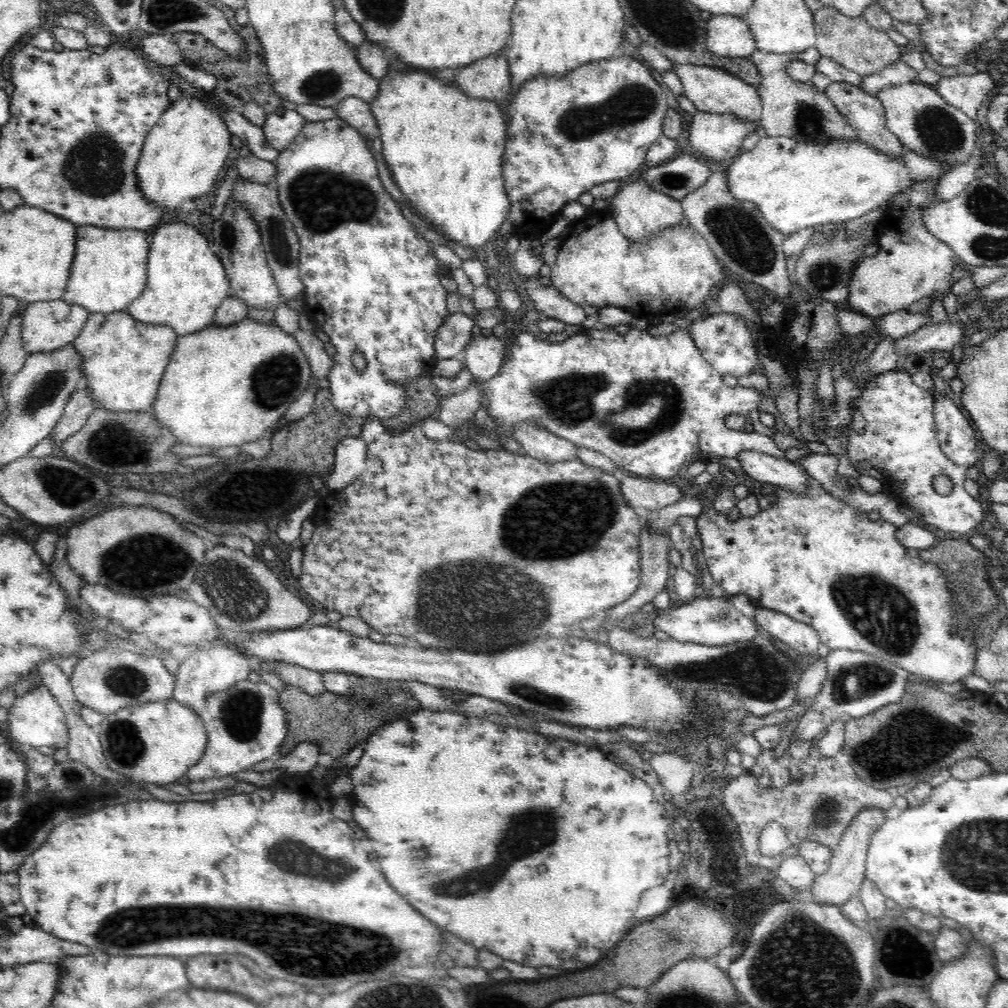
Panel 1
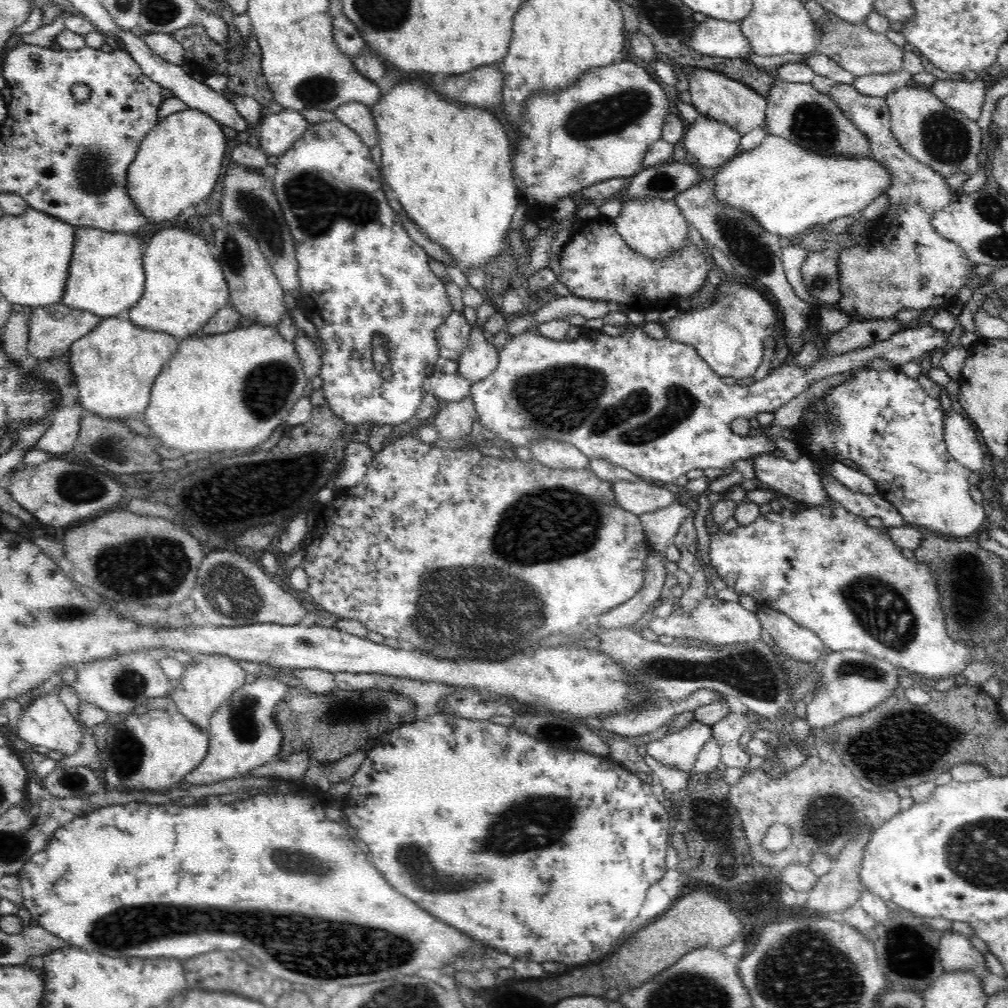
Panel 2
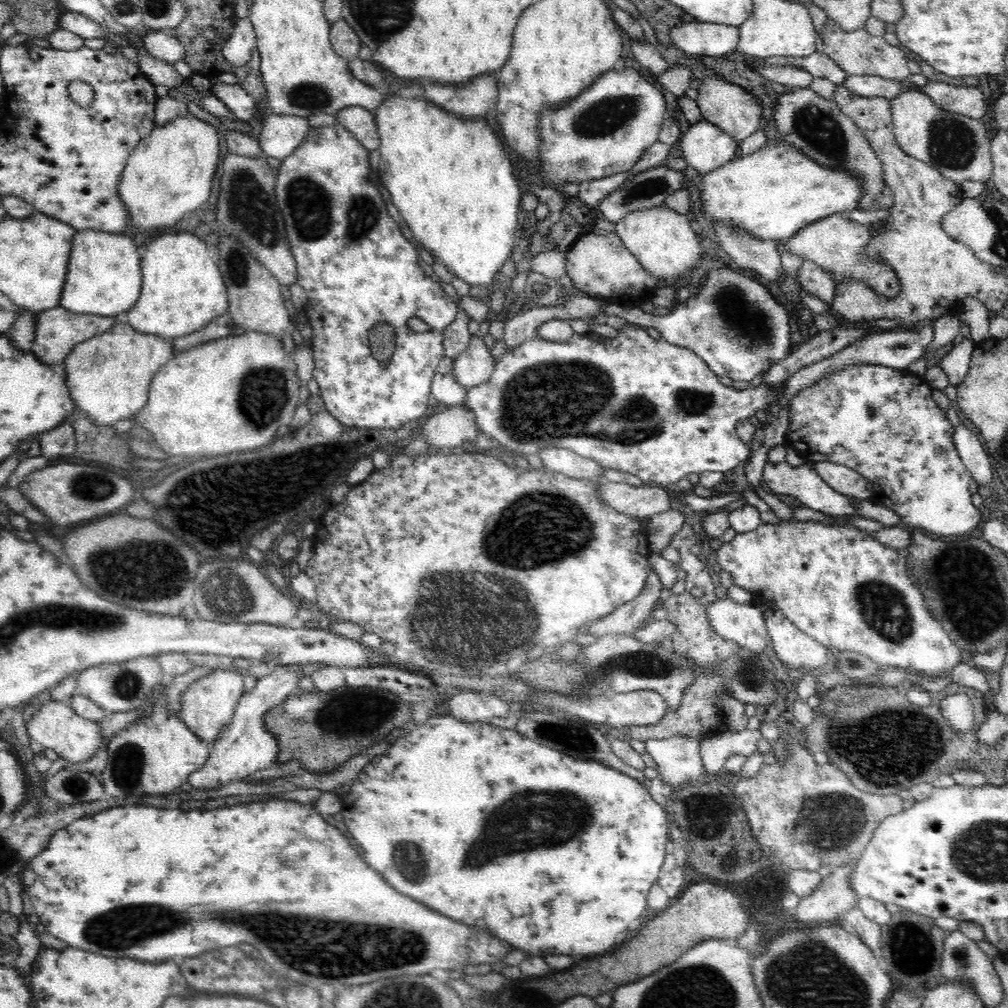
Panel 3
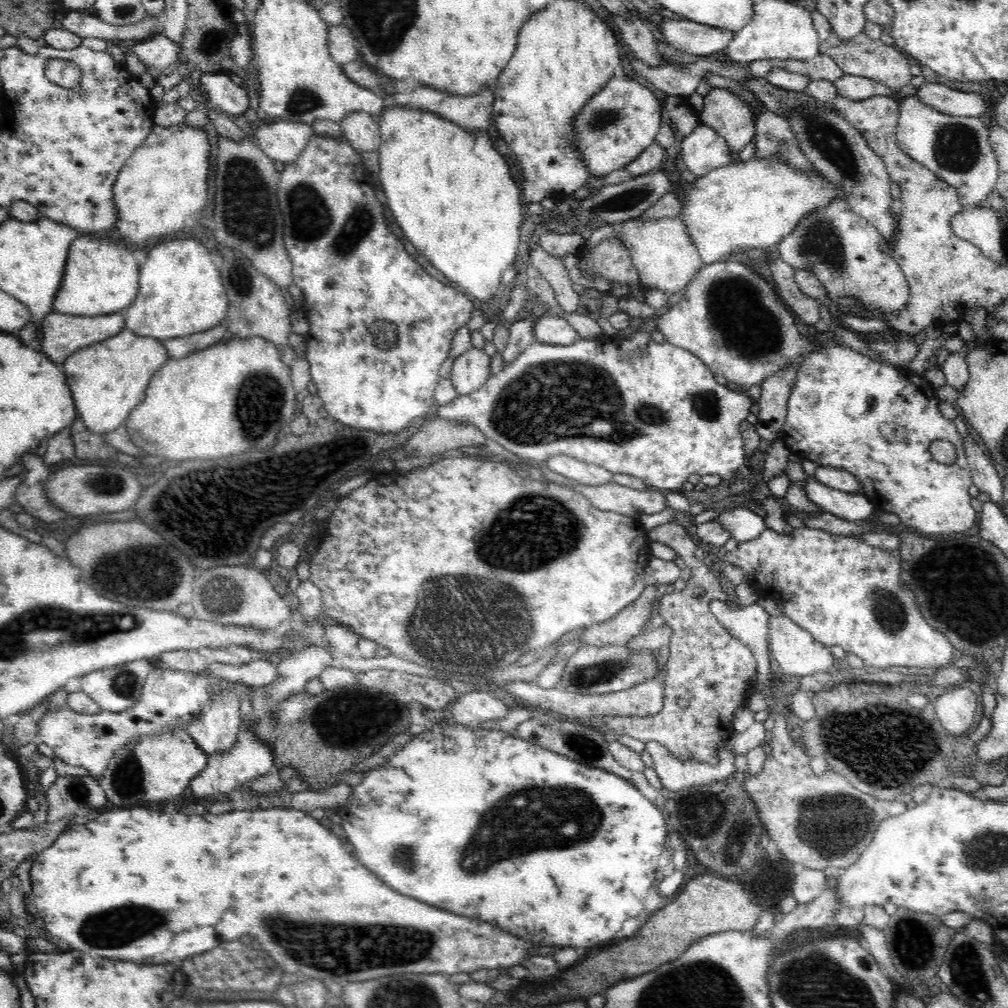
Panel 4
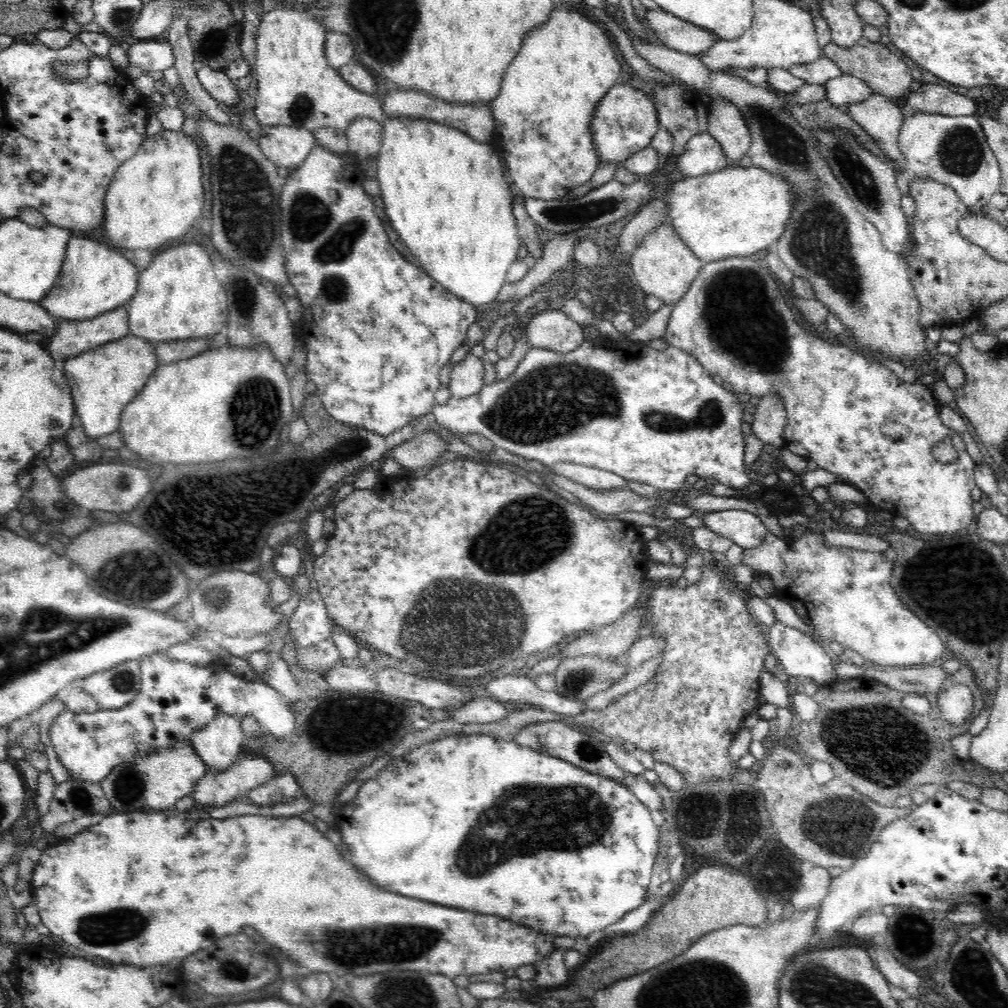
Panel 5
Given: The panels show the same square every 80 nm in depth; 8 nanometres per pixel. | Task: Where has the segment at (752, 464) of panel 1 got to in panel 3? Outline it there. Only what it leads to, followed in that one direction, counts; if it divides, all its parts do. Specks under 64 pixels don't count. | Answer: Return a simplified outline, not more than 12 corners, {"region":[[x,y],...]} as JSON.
{"region":[[805,460],[766,462],[772,492],[825,515],[853,517],[856,501],[834,490]]}

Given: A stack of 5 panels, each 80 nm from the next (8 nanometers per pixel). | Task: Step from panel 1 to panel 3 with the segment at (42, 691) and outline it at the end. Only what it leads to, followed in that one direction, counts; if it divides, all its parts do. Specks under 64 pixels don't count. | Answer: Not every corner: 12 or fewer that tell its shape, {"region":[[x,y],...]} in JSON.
{"region":[[50,699],[27,722],[30,740],[68,763],[102,744],[100,724]]}

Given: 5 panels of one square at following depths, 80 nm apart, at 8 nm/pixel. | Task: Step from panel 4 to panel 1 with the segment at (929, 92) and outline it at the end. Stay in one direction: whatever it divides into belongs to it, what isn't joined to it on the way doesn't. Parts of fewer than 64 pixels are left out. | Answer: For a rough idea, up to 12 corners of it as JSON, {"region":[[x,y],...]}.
{"region":[[980,67],[976,74],[942,77],[935,90],[976,121],[996,84]]}

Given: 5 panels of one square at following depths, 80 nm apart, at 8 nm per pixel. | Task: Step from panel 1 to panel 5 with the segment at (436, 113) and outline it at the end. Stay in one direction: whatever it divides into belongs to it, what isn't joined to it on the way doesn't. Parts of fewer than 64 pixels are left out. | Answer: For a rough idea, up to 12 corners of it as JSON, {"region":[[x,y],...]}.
{"region":[[387,118],[375,178],[423,272],[474,308],[523,245],[492,146]]}

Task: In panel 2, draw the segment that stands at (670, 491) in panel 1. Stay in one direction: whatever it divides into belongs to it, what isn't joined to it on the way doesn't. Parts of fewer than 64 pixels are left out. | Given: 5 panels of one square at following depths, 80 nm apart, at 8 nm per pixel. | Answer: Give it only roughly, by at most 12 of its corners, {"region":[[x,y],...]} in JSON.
{"region":[[640,478],[613,482],[618,506],[638,516],[675,502],[670,490]]}

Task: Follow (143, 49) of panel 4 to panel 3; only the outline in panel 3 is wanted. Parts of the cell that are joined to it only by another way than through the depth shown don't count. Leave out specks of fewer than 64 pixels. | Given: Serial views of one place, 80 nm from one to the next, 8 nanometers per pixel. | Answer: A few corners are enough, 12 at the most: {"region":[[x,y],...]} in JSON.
{"region":[[174,33],[142,34],[148,54],[181,66],[185,48]]}

